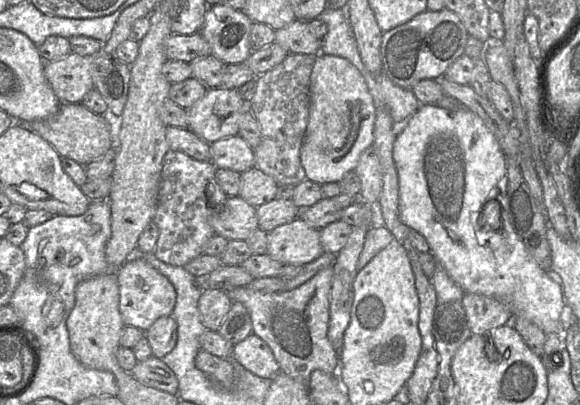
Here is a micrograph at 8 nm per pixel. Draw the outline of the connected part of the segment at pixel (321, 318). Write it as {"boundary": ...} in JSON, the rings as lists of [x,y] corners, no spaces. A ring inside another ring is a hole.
{"boundary":[[[328,266],[290,291],[263,293],[248,286],[225,290],[233,302],[240,302],[248,309],[253,333],[269,345],[280,371],[308,384],[308,388],[310,374],[314,370],[337,375],[339,369],[338,352],[327,336],[332,279],[333,267]]]}

